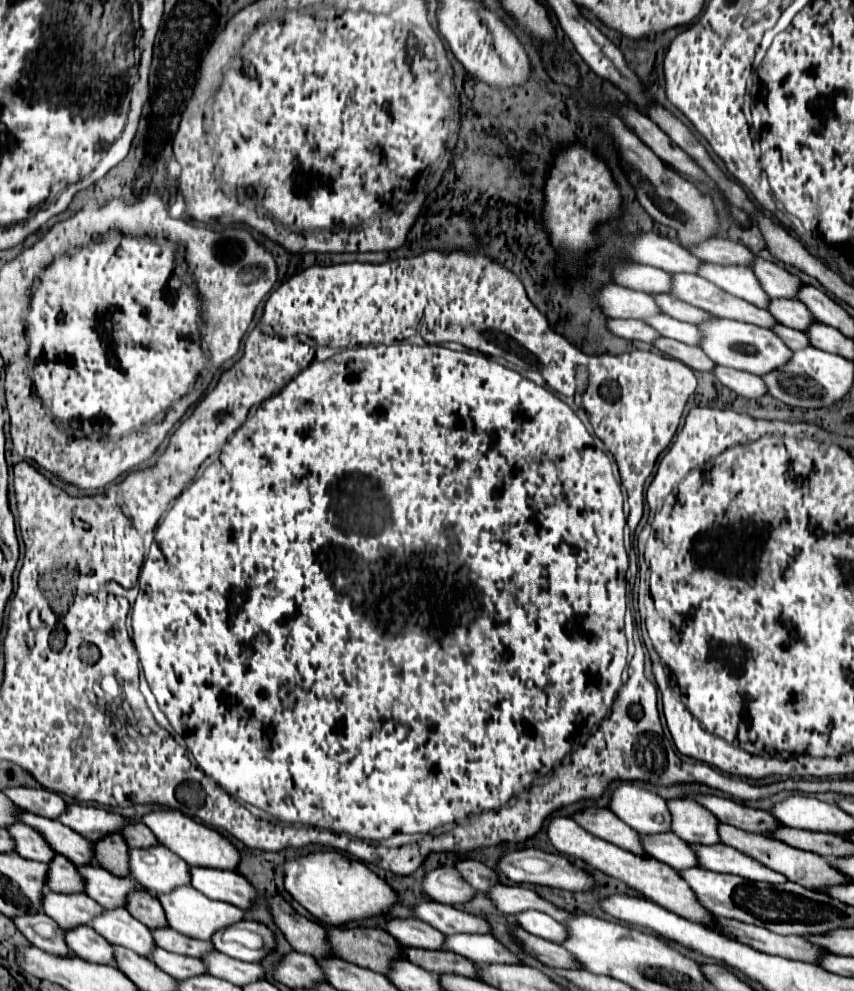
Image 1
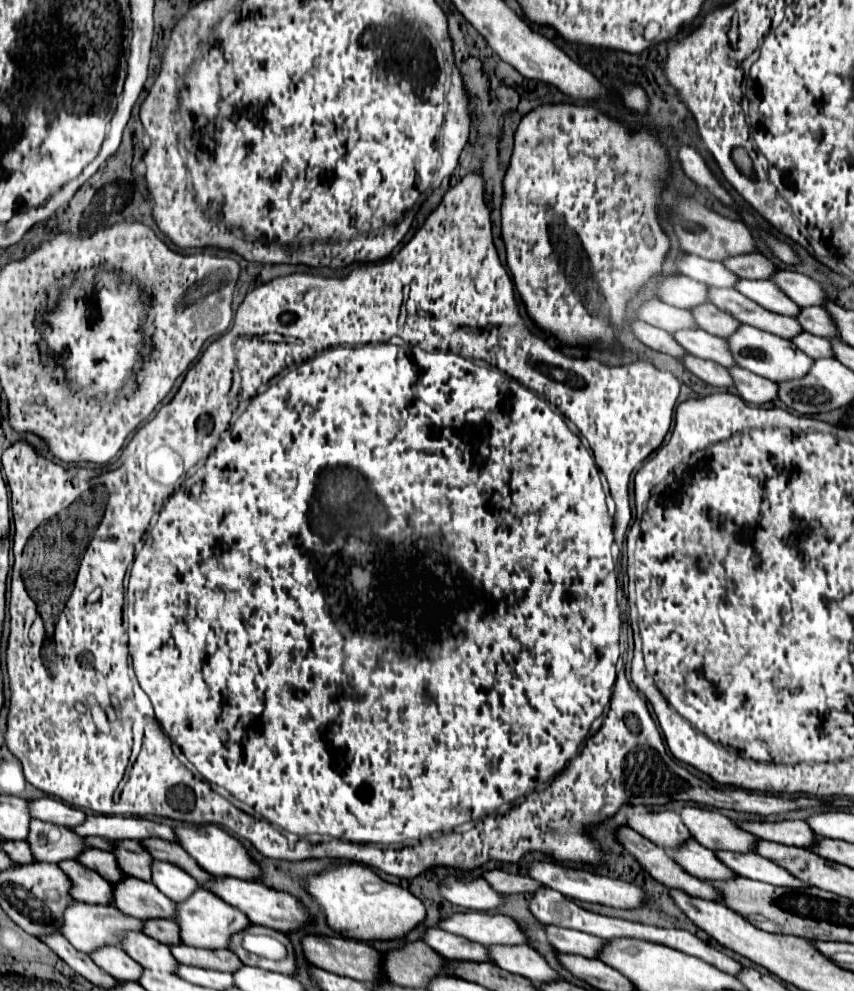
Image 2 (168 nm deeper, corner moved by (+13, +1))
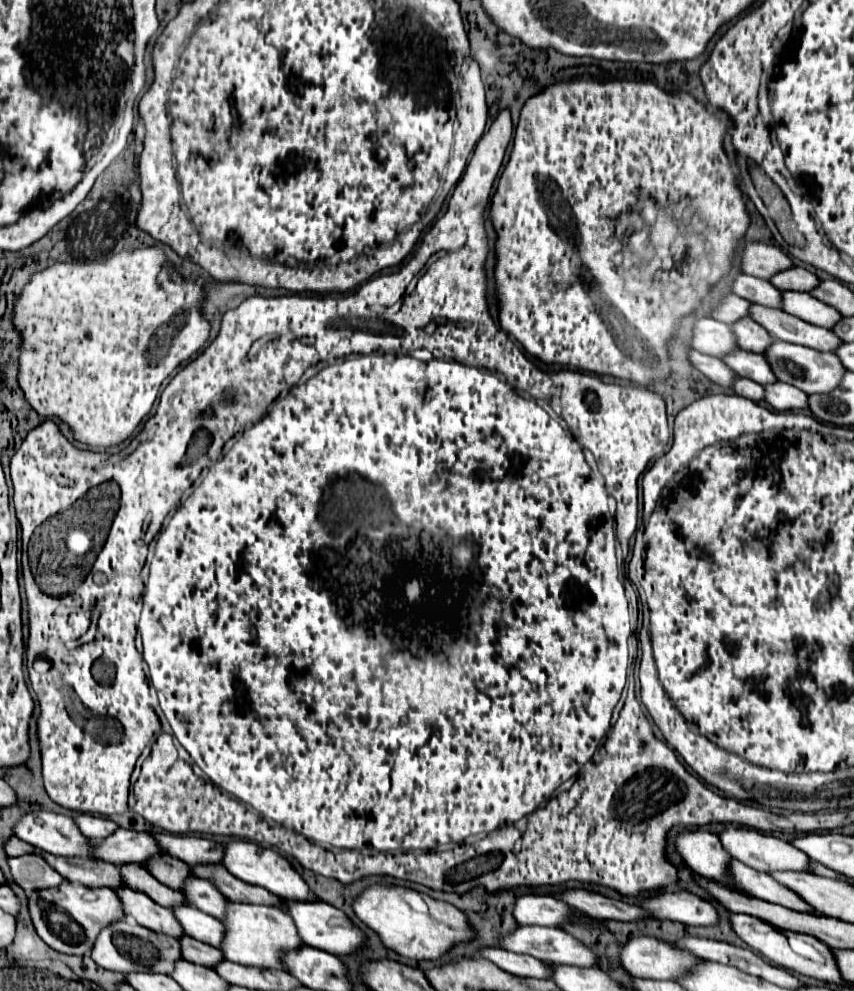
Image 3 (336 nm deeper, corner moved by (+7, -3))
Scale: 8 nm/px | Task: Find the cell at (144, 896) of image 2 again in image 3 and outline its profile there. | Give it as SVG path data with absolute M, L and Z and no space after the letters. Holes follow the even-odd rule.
M181 904L177 908L171 908L171 912L187 936L193 936L195 940L201 940L201 942L213 944L213 946L221 944L223 926L217 918L213 918L189 904Z

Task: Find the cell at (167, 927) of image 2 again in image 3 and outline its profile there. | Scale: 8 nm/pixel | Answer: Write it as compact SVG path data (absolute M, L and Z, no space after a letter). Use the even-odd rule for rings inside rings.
M181 936L179 944L181 944L181 956L193 964L215 966L217 962L223 960L223 954L217 948L209 944L201 944L199 940L193 940L191 936Z

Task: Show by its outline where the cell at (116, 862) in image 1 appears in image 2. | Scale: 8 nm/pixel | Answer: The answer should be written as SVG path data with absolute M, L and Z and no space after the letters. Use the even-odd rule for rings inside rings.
M119 840L115 842L115 852L117 862L121 866L121 870L127 876L139 878L139 880L151 880L151 854L147 852L147 848L141 842L135 840Z

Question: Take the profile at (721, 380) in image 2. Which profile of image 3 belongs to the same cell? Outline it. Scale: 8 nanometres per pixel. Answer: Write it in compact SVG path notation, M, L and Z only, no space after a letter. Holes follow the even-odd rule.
M737 376L737 380L733 380L733 384L731 384L731 390L735 394L741 394L741 396L751 398L755 402L763 400L763 386L757 384L757 382L753 382L753 380L747 380L747 378L739 378Z

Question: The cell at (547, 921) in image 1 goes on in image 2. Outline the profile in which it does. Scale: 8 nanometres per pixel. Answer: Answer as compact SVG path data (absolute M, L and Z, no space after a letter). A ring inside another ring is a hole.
M547 926L547 936L549 942L565 954L579 954L585 958L597 958L603 948L605 942L603 938L591 936L591 934L583 934L579 930L569 930L569 928L559 928L559 926Z

